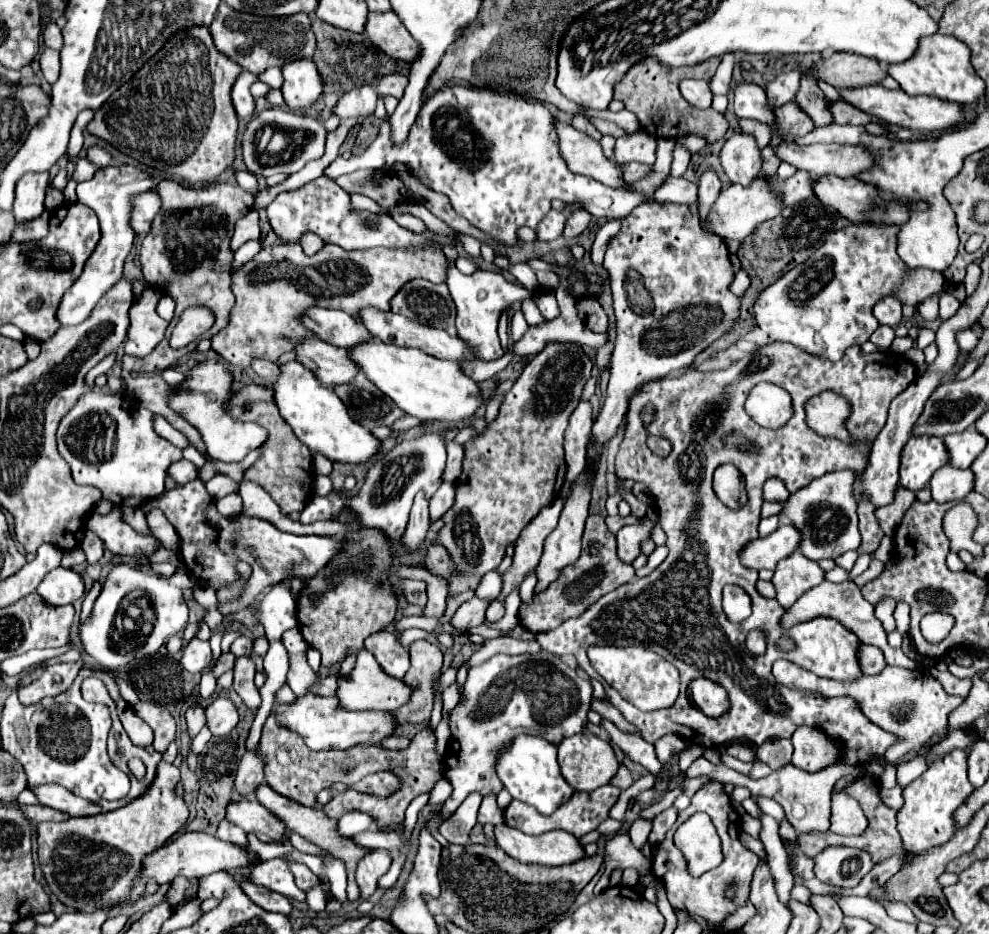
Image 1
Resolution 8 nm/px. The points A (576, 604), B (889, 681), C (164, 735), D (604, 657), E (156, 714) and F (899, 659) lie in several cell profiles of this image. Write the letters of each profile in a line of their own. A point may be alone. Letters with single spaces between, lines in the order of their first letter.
A
B
C E
D
F

